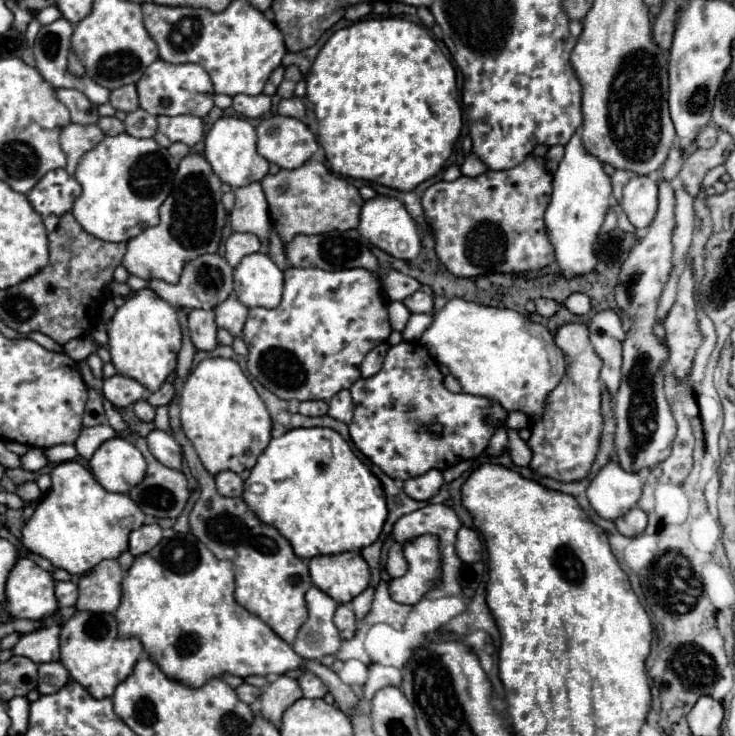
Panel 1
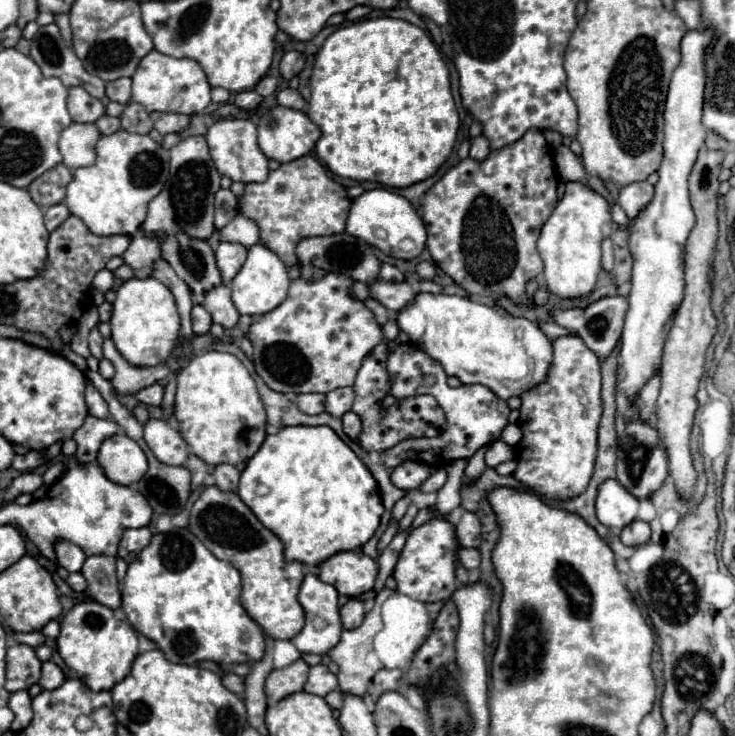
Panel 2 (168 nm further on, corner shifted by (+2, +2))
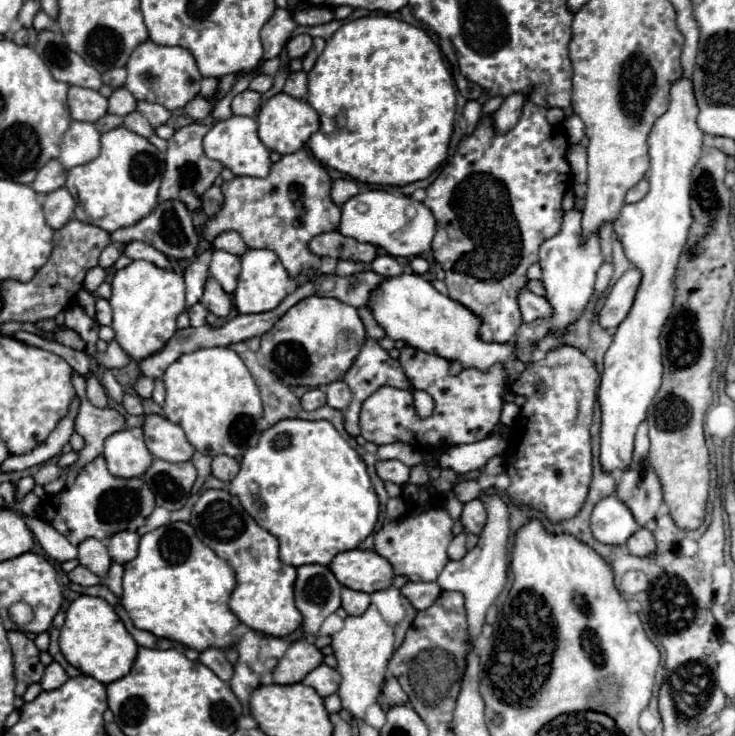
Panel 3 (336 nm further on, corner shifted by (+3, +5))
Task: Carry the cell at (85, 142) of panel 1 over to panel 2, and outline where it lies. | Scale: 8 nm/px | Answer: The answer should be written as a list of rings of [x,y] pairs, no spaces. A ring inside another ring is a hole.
[[[71,123],[59,137],[63,165],[71,171],[93,165],[97,159],[95,145],[99,137],[101,133],[93,123]]]

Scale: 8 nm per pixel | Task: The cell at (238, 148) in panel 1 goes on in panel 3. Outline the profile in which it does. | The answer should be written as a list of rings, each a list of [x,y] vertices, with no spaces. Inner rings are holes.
[[[232,116],[228,120],[216,122],[204,136],[204,152],[208,158],[218,160],[224,168],[232,170],[236,176],[264,178],[270,172],[270,152],[260,142],[256,132],[256,120],[250,116]]]

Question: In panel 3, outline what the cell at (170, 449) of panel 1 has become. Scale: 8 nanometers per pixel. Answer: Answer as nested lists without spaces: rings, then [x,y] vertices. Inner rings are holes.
[[[148,414],[142,424],[144,430],[144,442],[152,456],[168,462],[186,462],[192,458],[194,448],[186,440],[184,430],[170,422],[164,416]]]

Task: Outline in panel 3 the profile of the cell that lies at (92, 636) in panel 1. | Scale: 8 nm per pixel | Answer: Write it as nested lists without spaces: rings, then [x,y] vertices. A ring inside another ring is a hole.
[[[78,596],[70,604],[66,622],[60,628],[60,650],[64,652],[68,664],[100,680],[102,684],[110,684],[130,672],[138,652],[138,644],[128,634],[122,620],[116,616],[114,608],[106,600],[96,596]]]

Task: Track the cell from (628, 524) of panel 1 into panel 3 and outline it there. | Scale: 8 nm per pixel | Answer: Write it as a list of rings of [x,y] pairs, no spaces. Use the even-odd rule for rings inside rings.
[[[638,528],[626,542],[626,548],[630,554],[634,556],[648,556],[656,550],[656,544],[654,544],[654,536],[648,528]]]

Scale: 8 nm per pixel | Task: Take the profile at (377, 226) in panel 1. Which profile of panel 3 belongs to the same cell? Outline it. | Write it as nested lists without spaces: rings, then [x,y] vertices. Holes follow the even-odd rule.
[[[366,190],[352,196],[342,206],[342,222],[338,232],[360,242],[376,244],[390,256],[420,256],[430,252],[436,220],[422,202],[416,202],[408,196],[396,196],[386,190]]]

